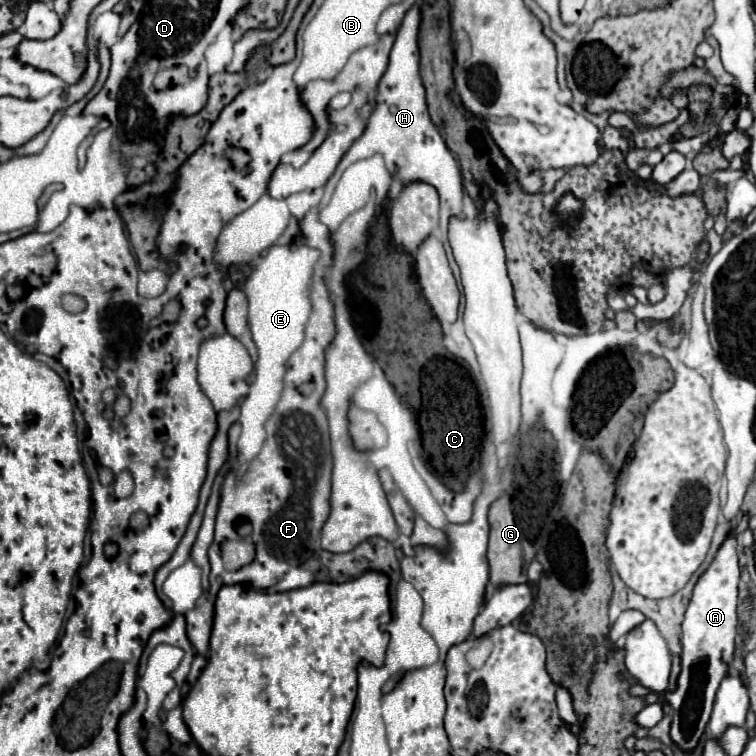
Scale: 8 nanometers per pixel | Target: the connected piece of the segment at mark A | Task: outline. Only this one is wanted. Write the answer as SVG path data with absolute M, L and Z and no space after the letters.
M730 536L718 550L710 568L700 576L694 586L692 600L688 604L684 622L682 622L682 672L678 676L678 686L674 692L666 694L668 704L672 706L672 740L682 750L692 750L704 730L706 722L710 720L712 702L718 690L720 680L728 674L732 654L734 654L734 640L738 628L738 554L736 554L736 540Z

